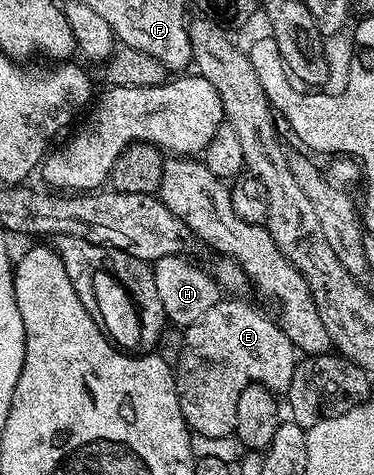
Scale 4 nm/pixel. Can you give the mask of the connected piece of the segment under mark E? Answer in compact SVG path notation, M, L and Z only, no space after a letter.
M222 298L199 322L184 329L181 357L177 364L175 360L177 397L183 418L199 436L232 437L239 394L249 384L263 384L275 394L288 393L297 369L299 353L280 323L241 299L245 298Z

